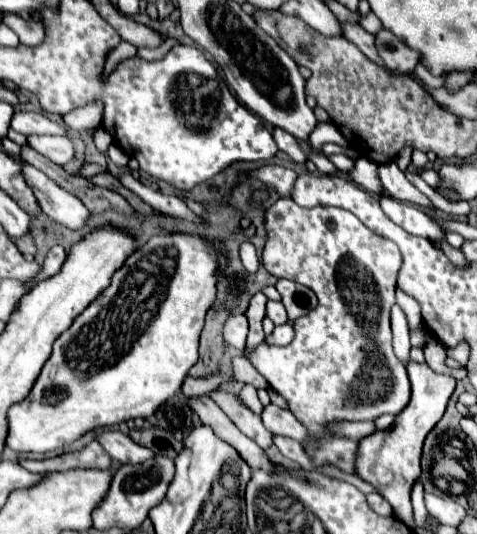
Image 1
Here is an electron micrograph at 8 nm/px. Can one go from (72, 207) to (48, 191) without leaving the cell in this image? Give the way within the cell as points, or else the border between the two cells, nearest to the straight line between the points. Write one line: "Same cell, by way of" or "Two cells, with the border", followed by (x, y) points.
Same cell, by way of (60, 200)

